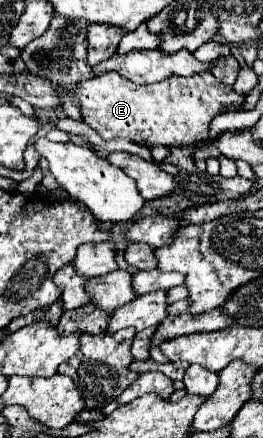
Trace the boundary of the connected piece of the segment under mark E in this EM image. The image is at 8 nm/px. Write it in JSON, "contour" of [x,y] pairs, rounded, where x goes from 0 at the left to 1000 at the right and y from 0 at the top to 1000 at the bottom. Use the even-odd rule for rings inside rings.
{"contour":[[[399,164],[384,174],[354,174],[323,187],[300,187],[293,192],[293,205],[278,210],[285,215],[285,233],[308,242],[308,260],[316,260],[316,274],[331,283],[346,283],[354,297],[369,297],[399,320],[414,315],[483,315],[513,329],[536,329],[536,333],[757,333],[757,329],[779,329],[787,320],[802,320],[795,311],[795,283],[817,265],[848,260],[863,242],[909,251],[932,233],[932,219],[894,210],[878,196],[833,187],[802,164],[764,164],[764,169],[734,169],[719,178],[703,174],[643,174],[597,192],[551,192],[551,196],[529,196],[529,192],[506,192],[490,187],[483,178],[468,178],[460,169],[445,164]]]}

